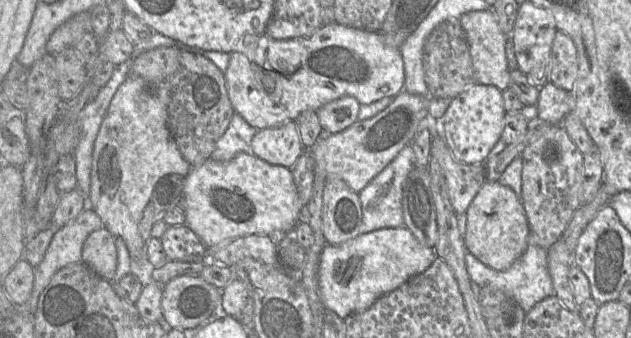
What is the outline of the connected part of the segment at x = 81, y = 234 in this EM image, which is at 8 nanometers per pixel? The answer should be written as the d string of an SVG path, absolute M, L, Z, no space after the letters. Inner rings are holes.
M86 207L68 224L56 231L43 260L34 269L31 295L26 304L18 308L34 316L39 296L53 275L67 265L82 263L84 241L92 232L103 227L99 215L91 207Z

